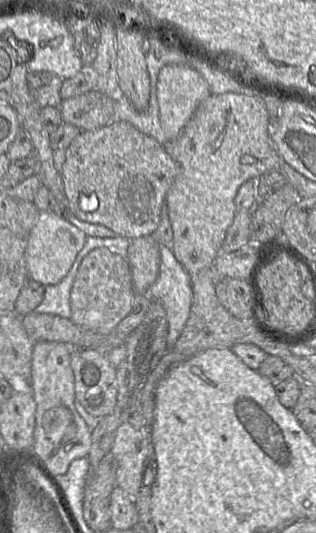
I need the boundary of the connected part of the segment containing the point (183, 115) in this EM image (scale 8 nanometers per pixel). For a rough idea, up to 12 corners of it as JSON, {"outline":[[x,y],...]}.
{"outline":[[168,64],[157,81],[159,119],[174,140],[202,101],[205,79]]}

